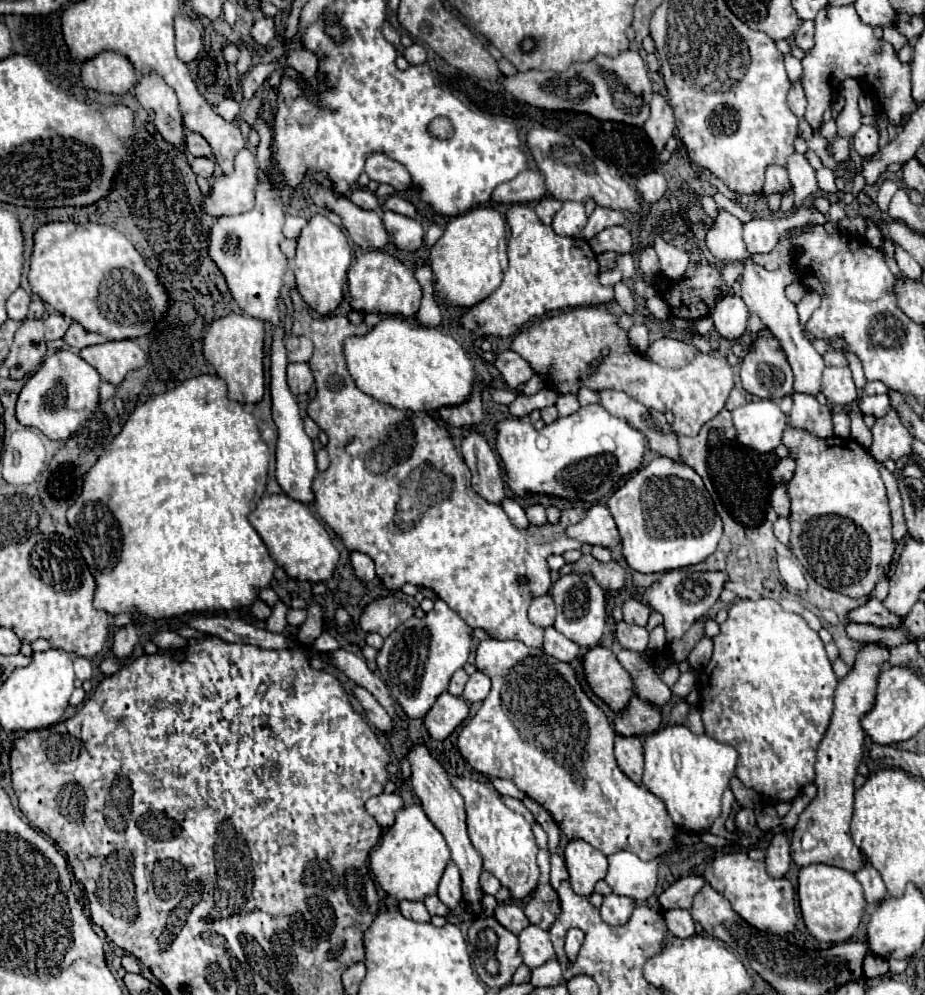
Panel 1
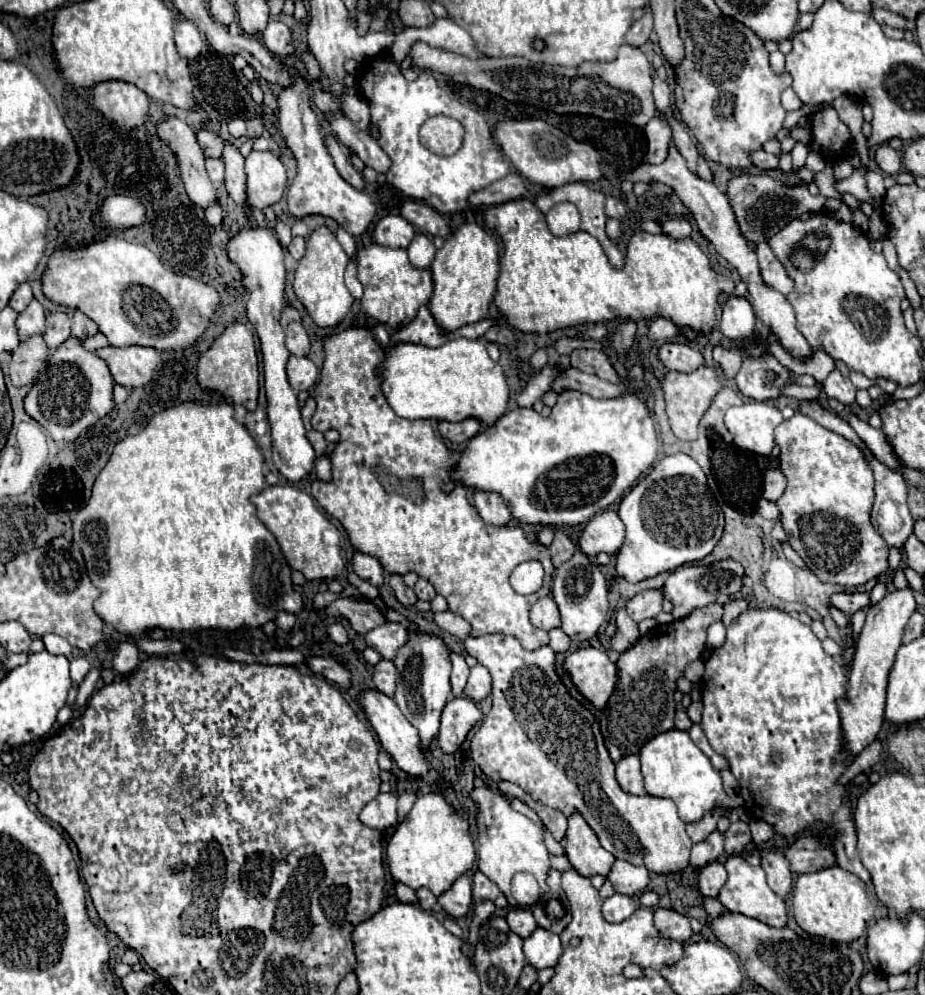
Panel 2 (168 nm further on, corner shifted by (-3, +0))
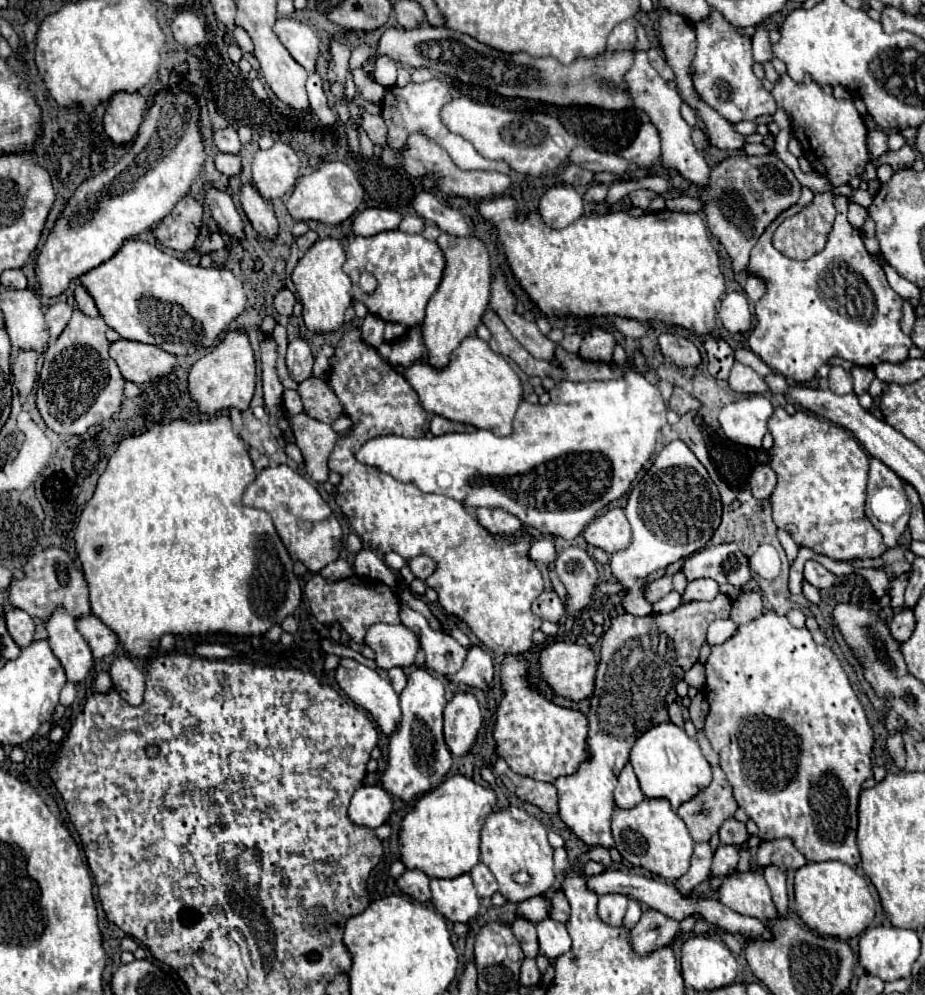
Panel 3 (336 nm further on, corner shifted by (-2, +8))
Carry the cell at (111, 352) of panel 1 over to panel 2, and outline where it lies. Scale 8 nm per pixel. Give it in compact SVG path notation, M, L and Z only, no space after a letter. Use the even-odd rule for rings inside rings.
M107 346L97 350L97 356L109 364L115 382L125 388L145 386L153 378L155 368L161 364L161 354L155 348L143 346Z

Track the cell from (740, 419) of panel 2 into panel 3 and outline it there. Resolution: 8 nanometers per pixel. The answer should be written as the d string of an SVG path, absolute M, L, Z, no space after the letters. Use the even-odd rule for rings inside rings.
M754 394L732 404L726 404L720 412L720 426L724 434L742 446L760 448L762 438L768 432L768 420L774 412L772 402L762 396Z

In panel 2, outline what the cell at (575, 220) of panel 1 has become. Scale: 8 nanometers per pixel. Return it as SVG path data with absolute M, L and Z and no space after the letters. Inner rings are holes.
M561 202L561 204L555 204L549 212L547 212L547 224L549 224L549 230L555 234L555 236L567 236L567 234L573 234L579 230L579 212L577 212L577 206L575 204L569 204L569 202Z

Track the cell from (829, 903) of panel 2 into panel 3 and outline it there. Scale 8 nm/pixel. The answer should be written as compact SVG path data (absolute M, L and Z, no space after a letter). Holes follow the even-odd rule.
M812 862L796 870L794 880L796 914L802 922L826 936L840 940L862 934L874 920L874 898L868 890L866 878L842 862Z

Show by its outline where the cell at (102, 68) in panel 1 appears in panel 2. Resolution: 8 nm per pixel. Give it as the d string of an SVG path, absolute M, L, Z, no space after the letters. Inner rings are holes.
M101 82L93 88L95 104L117 128L133 130L145 124L149 98L143 90L127 82Z

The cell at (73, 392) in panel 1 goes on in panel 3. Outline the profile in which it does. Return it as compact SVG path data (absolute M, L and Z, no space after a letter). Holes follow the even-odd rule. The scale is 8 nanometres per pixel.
M74 310L72 320L58 340L44 352L44 364L36 388L36 406L42 420L56 434L84 434L90 426L110 418L122 402L124 378L116 362L108 356L106 322L88 318Z

